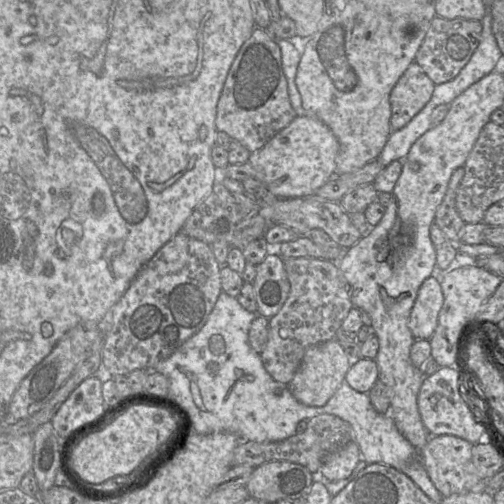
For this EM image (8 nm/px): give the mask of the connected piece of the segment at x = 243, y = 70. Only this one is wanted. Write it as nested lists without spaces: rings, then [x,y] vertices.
[[[255,27],[251,36],[239,49],[227,72],[217,103],[215,120],[217,131],[227,133],[253,154],[296,116],[289,99],[277,40],[266,29]]]

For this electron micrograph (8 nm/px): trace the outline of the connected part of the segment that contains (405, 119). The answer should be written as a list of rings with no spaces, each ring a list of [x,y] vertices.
[[[414,61],[399,78],[390,94],[391,127],[404,127],[430,101],[435,84],[423,68]]]

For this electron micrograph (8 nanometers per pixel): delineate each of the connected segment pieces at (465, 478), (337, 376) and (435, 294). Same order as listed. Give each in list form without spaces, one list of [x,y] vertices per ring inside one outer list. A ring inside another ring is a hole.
[[[453,435],[431,436],[419,451],[420,460],[434,486],[443,497],[473,490],[486,490],[486,481],[476,475],[472,462],[473,444]]]
[[[335,338],[313,345],[306,350],[293,379],[288,384],[289,389],[302,404],[324,406],[345,379],[352,360],[357,359],[350,359]]]
[[[433,276],[428,277],[418,290],[408,320],[408,327],[415,340],[431,338],[437,327],[443,302],[439,279]]]

